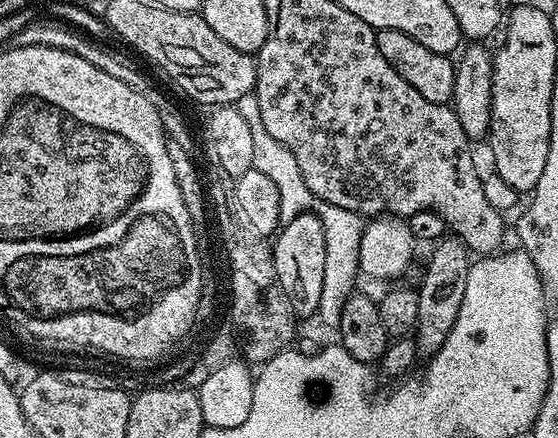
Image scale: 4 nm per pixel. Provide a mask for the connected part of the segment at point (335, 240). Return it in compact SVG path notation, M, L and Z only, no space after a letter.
M250 95L239 99L235 106L239 114L243 115L244 122L251 127L252 142L254 143L253 168L263 171L268 175L271 183L279 187L279 215L282 222L295 219L299 215L310 211L316 213L318 219L323 223L323 243L325 254L323 255L323 291L319 294L319 307L316 316L329 327L336 327L343 319L343 303L358 288L357 277L361 273L359 267L359 243L363 239L363 231L366 222L358 213L346 211L343 207L335 207L335 203L319 201L317 196L307 187L303 175L299 171L299 163L295 163L295 155L279 143L263 127L263 119L259 119L259 103L256 96Z

